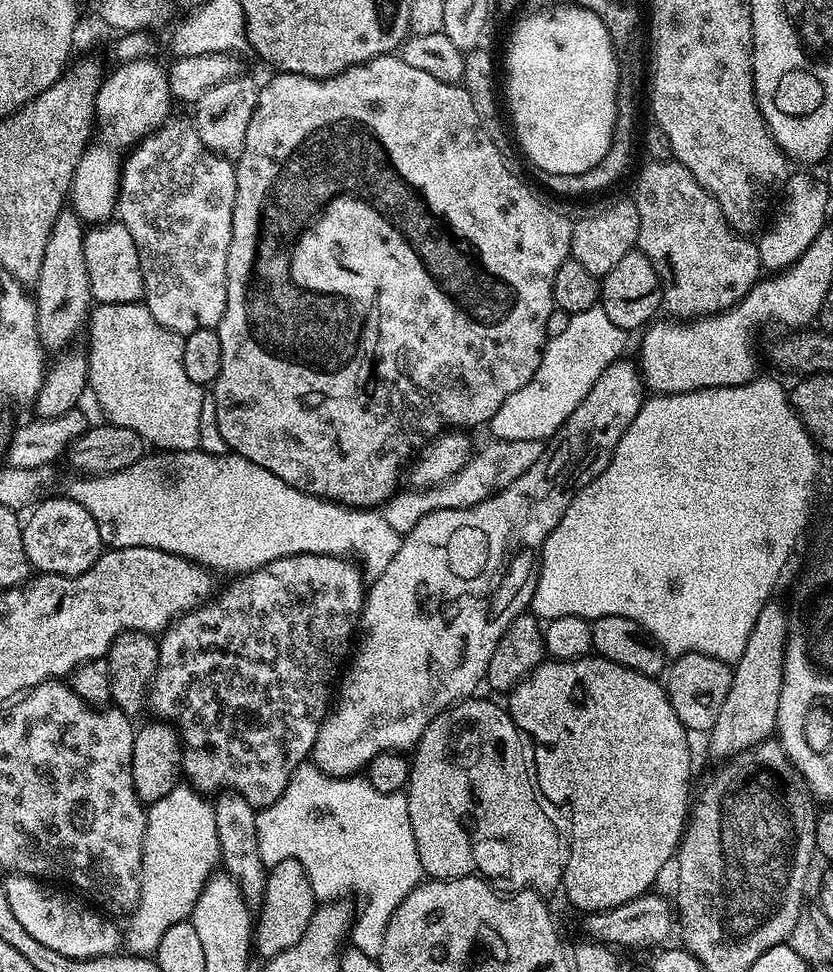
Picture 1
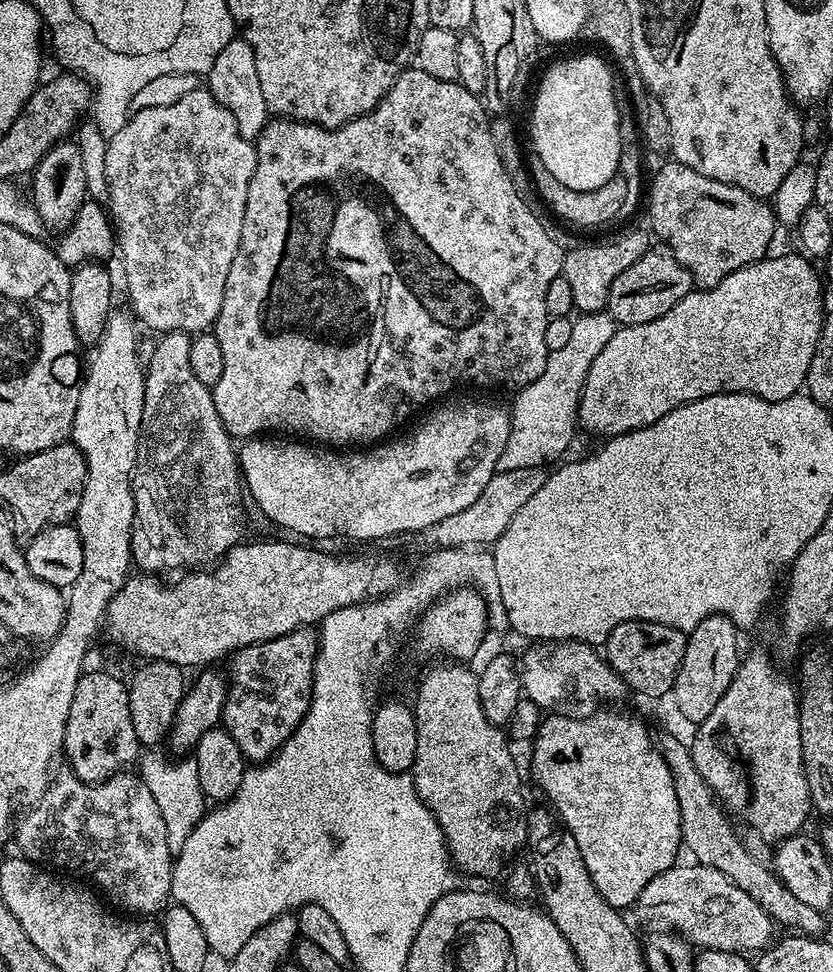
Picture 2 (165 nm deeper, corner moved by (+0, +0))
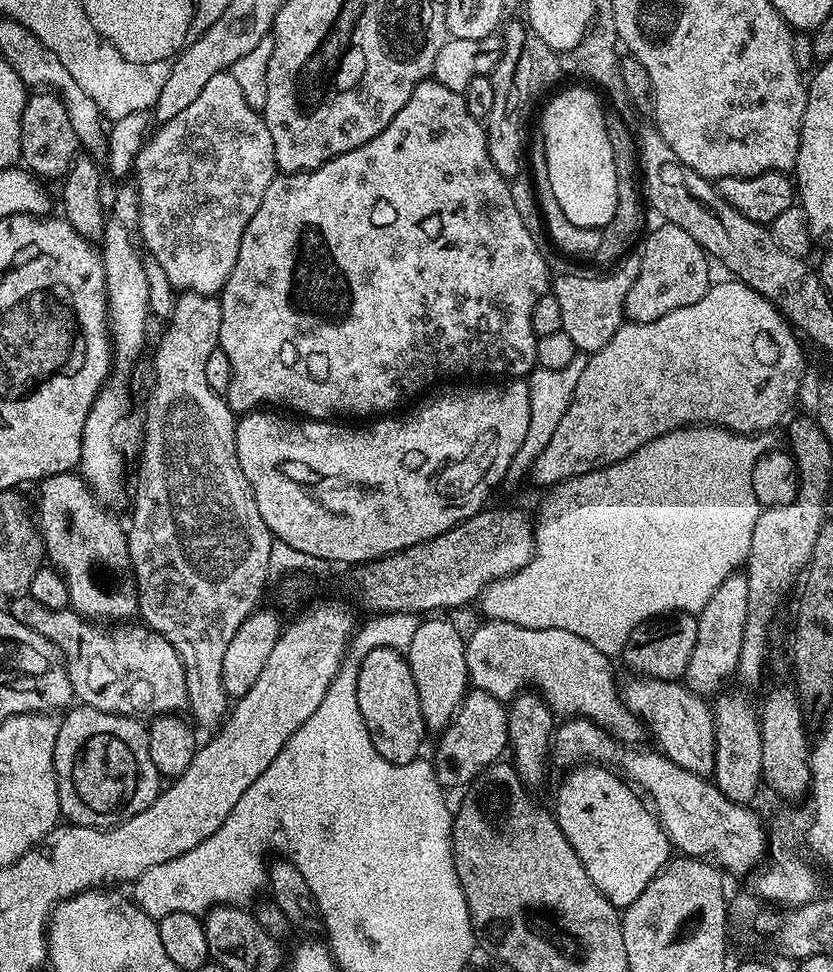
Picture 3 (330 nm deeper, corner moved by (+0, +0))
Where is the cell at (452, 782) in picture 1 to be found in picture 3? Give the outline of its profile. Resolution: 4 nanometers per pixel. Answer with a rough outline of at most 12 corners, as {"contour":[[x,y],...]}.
{"contour":[[421,619],[406,659],[424,726],[448,727],[470,688],[465,633]]}

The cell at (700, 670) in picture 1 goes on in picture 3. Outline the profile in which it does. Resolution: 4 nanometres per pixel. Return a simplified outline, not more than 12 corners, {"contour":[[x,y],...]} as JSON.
{"contour":[[733,574],[698,613],[686,683],[708,698],[733,679],[749,606]]}

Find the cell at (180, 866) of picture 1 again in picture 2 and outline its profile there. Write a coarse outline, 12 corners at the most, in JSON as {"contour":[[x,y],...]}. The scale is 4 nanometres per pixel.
{"contour":[[150,750],[138,775],[179,850],[206,811],[195,759]]}

